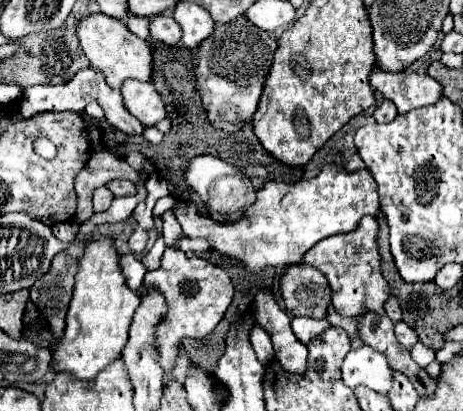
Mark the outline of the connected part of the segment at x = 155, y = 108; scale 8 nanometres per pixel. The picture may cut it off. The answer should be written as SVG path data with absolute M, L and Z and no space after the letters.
M130 80L122 86L122 96L128 112L136 116L144 126L154 126L168 116L160 94L150 82Z

